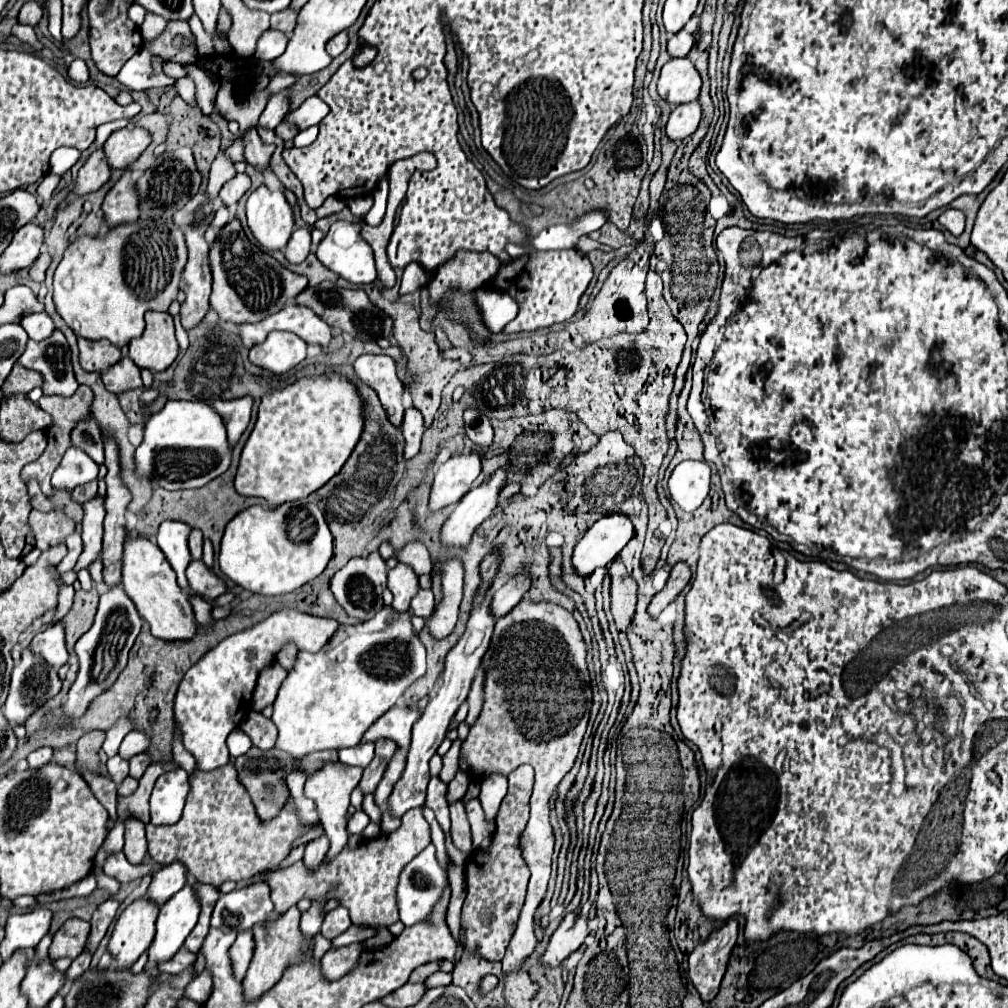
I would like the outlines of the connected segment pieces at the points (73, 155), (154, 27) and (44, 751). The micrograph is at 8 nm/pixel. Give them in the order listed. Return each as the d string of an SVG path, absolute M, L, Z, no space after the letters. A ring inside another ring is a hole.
M60 147L52 153L50 157L50 173L56 173L58 177L62 177L80 157L80 151L78 149L72 149L72 147Z
M148 11L144 23L140 25L140 33L144 39L154 39L156 35L160 35L164 31L164 27L166 27L166 19Z
M38 747L36 751L32 751L28 755L28 763L30 763L32 769L40 769L40 767L48 765L52 761L52 757L54 757L54 749L52 747Z

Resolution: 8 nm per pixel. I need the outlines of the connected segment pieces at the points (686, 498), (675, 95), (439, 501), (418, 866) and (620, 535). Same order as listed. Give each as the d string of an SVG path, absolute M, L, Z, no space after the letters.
M682 461L674 467L668 491L674 503L684 511L694 511L702 505L710 489L710 467L706 461Z
M688 57L670 59L658 79L658 95L672 107L690 103L700 93L700 75Z
M468 453L468 455L452 455L448 461L444 461L432 481L430 489L430 511L442 511L462 499L464 493L468 493L470 485L480 475L480 455Z
M428 845L408 865L404 865L398 883L398 911L404 925L414 925L426 919L442 895L446 873L440 869L434 845Z
M622 513L602 517L576 543L572 553L572 567L580 577L588 577L594 569L608 565L632 539L634 527Z

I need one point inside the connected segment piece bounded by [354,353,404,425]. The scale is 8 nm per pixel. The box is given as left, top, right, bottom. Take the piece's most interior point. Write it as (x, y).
(379, 371)

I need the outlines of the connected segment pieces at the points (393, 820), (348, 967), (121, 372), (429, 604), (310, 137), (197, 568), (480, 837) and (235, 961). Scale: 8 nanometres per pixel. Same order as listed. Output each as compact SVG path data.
M386 807L381 816L380 828L384 834L390 834L393 831L397 830L401 824L400 818L392 817L390 815L388 808Z
M352 943L348 947L340 947L340 949L330 949L324 957L322 957L322 975L326 981L338 981L344 975L348 975L360 959L362 953L362 945L360 943Z
M120 359L118 363L114 363L110 369L106 369L102 373L102 379L104 379L106 387L114 393L142 387L140 369L130 359Z
M420 588L418 593L412 599L410 608L415 616L427 620L435 609L435 597L432 590Z
M308 127L304 131L300 131L296 137L294 137L294 147L306 147L310 145L318 135L318 127Z
M192 561L186 569L186 577L188 577L190 589L200 593L202 597L216 599L218 595L222 595L226 591L226 583L220 577L216 577L214 573L210 573L210 569L204 565L204 561Z
M468 799L468 801L464 801L464 807L466 807L466 813L468 813L470 827L472 827L472 843L474 843L476 849L484 849L486 845L490 845L494 825L490 825L484 819L480 799Z
M252 931L240 933L234 941L234 945L230 947L230 961L232 961L232 973L234 979L240 983L246 975L246 969L250 965L252 953L254 953L254 939L252 939Z

